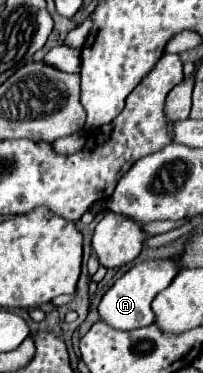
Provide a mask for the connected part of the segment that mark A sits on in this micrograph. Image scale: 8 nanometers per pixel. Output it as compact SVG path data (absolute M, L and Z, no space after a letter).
M151 259L133 265L121 279L115 281L115 285L101 299L99 303L101 319L121 331L131 331L137 327L151 325L155 321L155 313L151 311L151 301L159 291L163 291L175 279L177 273L179 273L177 259Z

